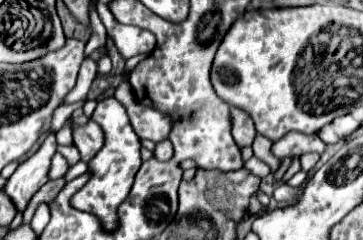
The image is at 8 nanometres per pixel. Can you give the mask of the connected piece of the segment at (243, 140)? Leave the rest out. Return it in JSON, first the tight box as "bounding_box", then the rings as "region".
{"bounding_box":[232,108,256,148],"region":[[[232,108],[232,134],[240,148],[252,146],[256,130],[254,130],[252,118],[248,118],[248,114],[244,114],[244,110]]]}

